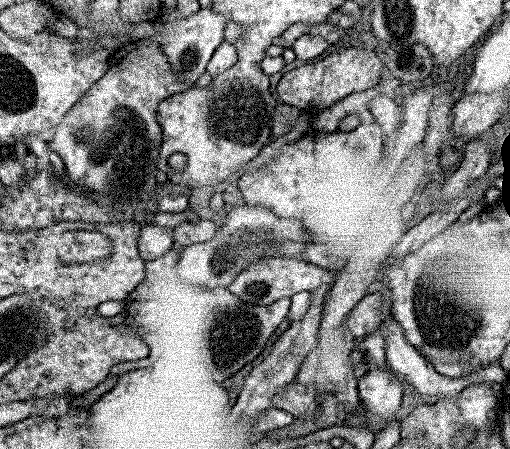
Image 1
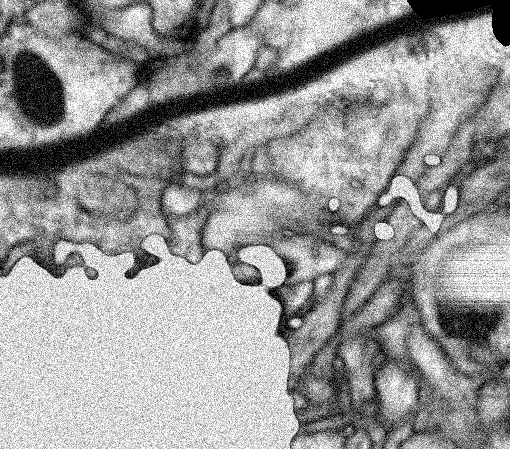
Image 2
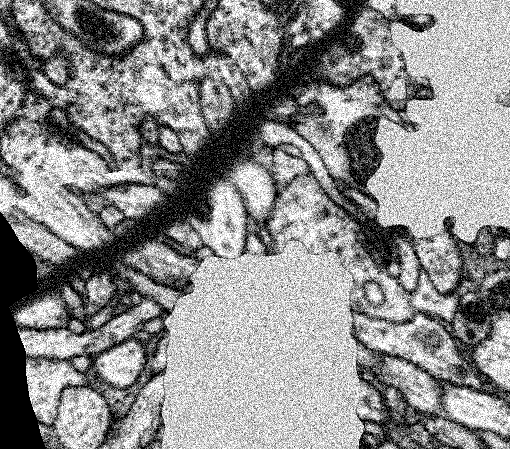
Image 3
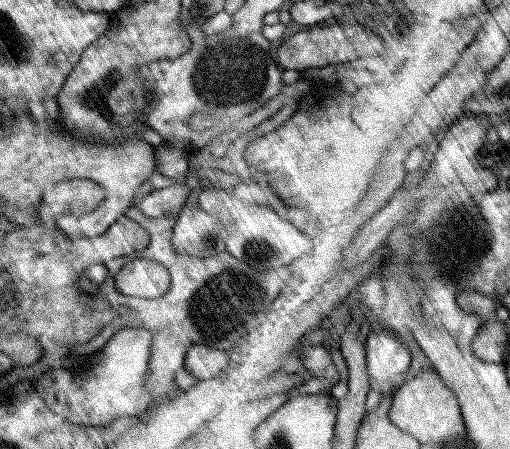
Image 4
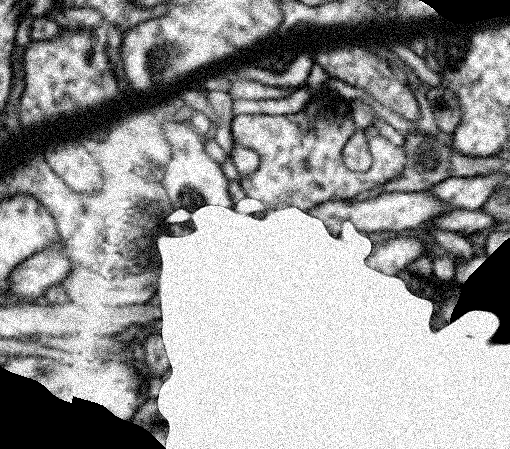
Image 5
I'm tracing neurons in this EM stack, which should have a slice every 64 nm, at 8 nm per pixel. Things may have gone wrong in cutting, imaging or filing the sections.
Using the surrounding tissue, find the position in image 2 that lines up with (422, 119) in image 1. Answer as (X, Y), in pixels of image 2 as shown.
(456, 104)

